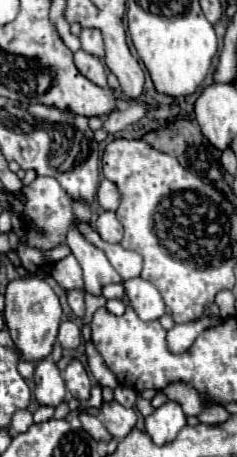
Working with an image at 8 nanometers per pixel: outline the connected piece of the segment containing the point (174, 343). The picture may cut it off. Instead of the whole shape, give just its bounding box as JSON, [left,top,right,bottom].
[166,304,218,354]

